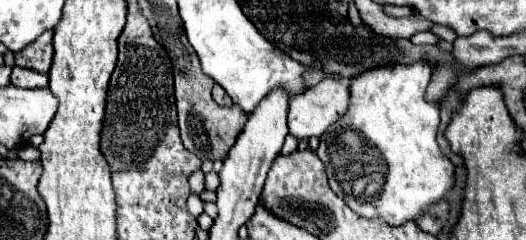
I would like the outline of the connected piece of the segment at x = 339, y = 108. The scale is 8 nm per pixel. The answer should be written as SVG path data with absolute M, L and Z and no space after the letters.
M330 75L324 77L318 85L310 87L306 93L302 93L290 101L290 109L288 109L290 135L294 135L296 139L320 137L328 129L328 125L336 123L346 113L348 105L350 105L350 81L334 79Z

